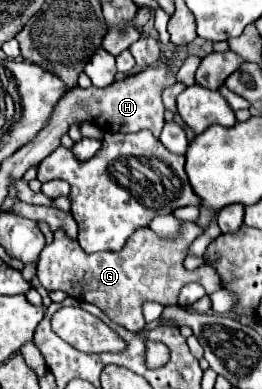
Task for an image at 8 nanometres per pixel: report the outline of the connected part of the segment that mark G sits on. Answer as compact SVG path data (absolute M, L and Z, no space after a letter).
M184 222L180 240L160 240L160 236L156 236L156 232L146 226L138 228L120 252L86 254L80 248L78 240L72 240L64 230L56 230L54 242L48 244L40 254L38 280L46 290L62 290L80 302L94 304L104 310L104 314L112 322L124 326L130 332L138 332L146 326L146 322L142 320L144 302L152 300L164 306L178 304L180 288L188 282L202 284L208 294L220 288L220 278L212 268L200 266L188 272L182 264L188 254L188 246L202 232L204 230L198 228L194 222Z

